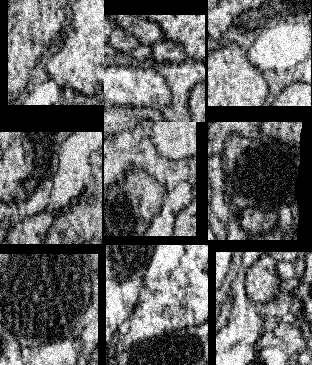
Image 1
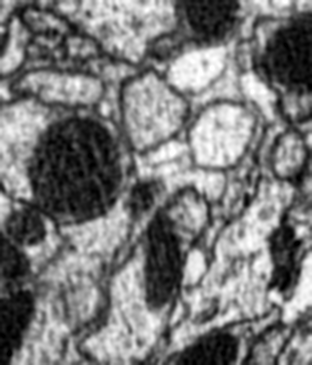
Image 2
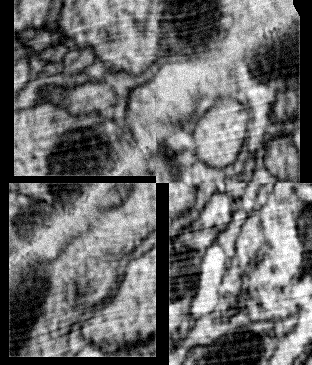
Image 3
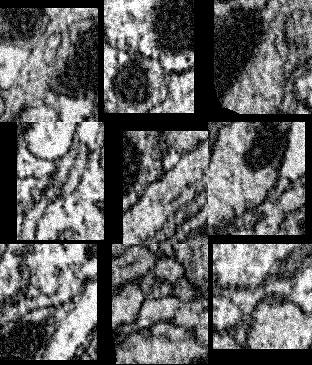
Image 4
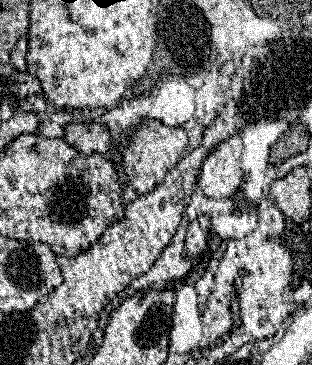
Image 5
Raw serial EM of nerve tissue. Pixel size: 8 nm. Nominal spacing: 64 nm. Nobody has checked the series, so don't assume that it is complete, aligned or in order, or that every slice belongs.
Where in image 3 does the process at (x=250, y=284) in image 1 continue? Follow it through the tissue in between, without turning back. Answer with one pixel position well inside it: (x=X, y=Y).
(x=283, y=159)

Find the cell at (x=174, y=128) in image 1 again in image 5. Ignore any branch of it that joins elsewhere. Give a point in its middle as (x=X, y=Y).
(x=222, y=175)

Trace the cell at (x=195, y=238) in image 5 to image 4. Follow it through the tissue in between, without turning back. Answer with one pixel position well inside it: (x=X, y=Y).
(x=245, y=164)

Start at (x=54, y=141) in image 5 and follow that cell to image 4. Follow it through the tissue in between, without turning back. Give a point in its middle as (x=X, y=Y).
(x=147, y=4)

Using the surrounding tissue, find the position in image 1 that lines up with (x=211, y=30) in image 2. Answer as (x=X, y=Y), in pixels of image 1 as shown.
(x=299, y=9)

